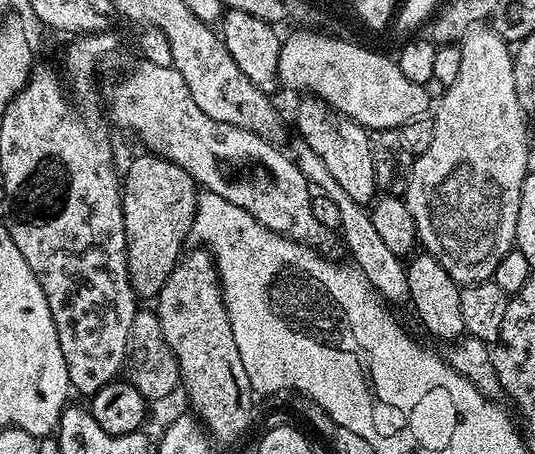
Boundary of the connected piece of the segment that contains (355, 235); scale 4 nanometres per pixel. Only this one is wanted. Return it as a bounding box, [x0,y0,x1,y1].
[295,145,410,306]

